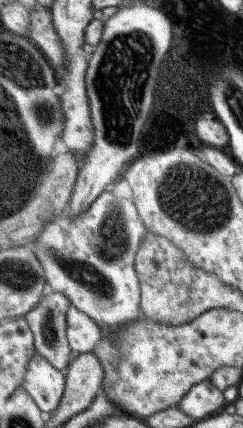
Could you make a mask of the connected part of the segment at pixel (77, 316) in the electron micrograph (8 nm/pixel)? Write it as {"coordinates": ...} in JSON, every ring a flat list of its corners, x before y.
{"coordinates":[[76,306,69,309,67,325,70,345,79,354,93,352,102,341,103,331,98,322]]}

